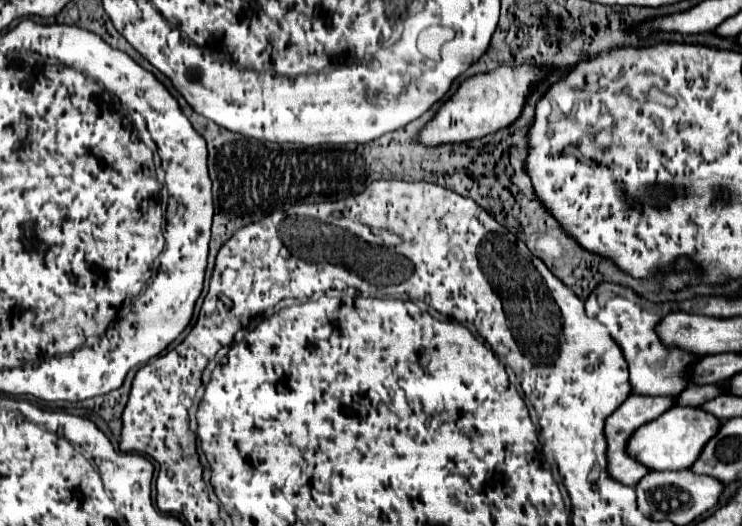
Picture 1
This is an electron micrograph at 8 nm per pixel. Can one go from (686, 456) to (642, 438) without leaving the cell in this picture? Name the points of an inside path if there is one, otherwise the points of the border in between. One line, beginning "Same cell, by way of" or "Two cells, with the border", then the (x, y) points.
Same cell, by way of (666, 440)

